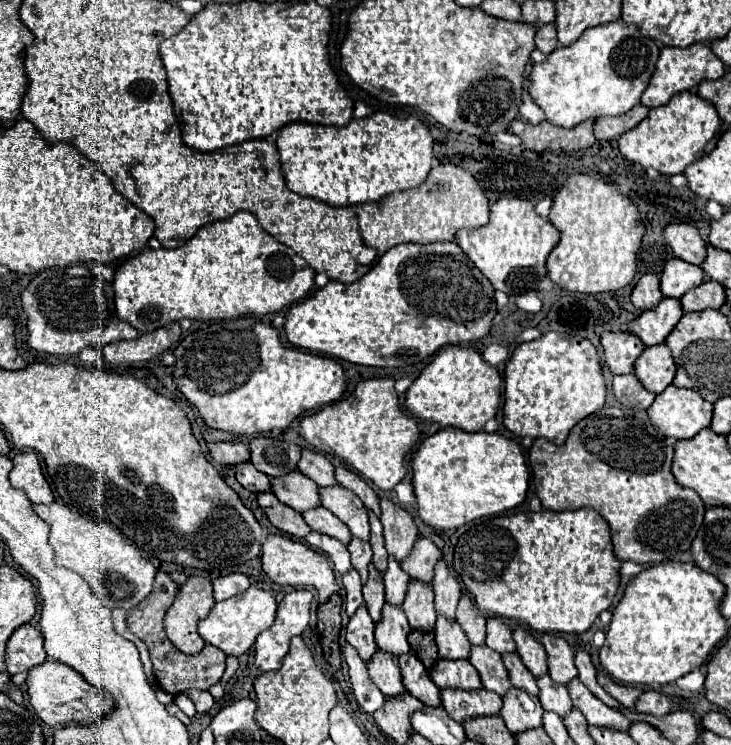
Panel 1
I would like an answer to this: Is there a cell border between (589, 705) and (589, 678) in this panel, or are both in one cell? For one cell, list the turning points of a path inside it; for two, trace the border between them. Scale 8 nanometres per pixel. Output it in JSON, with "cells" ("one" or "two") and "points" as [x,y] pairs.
{"cells":"two","points":[[577,677],[604,704],[618,709]]}

